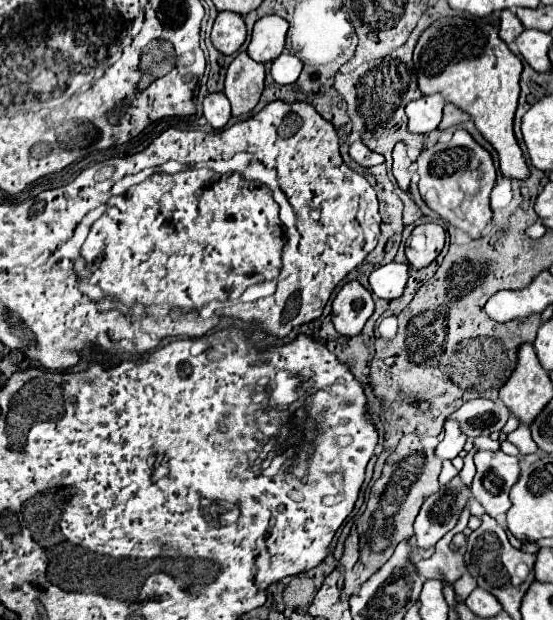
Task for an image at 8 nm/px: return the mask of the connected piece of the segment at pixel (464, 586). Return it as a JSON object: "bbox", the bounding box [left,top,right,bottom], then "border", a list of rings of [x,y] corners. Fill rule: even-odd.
{"bbox":[453,572,477,600],"border":[[[465,572],[453,586],[455,586],[455,594],[459,596],[459,600],[465,600],[477,587],[477,582],[474,578],[471,578],[469,572]]]}

